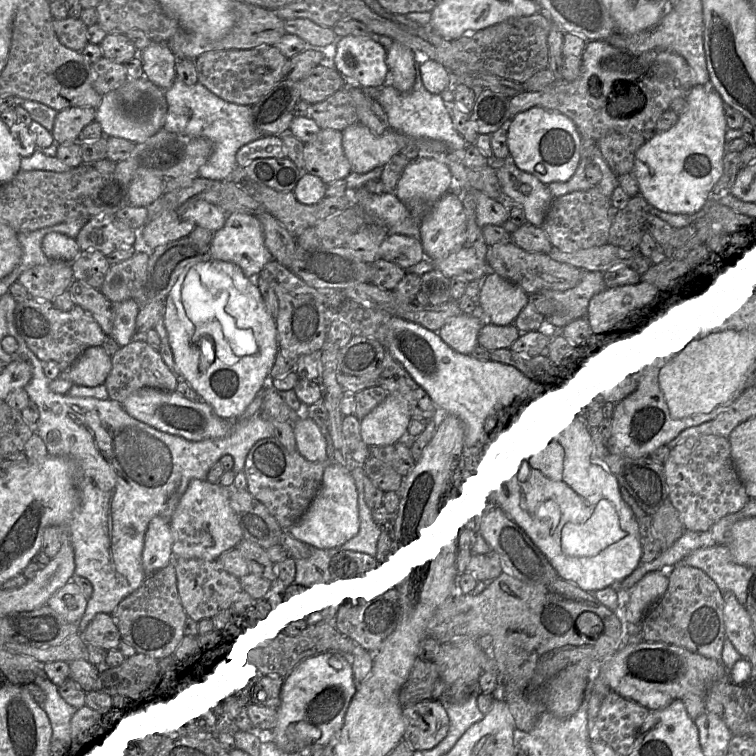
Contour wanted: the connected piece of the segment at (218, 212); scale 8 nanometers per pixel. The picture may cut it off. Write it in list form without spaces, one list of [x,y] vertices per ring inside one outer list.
[[[189,200],[177,210],[183,220],[192,221],[215,233],[225,225],[227,214],[217,205],[204,200]]]

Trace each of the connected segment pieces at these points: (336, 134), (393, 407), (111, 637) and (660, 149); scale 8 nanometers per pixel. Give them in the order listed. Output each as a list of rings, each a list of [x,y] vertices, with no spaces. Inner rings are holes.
[[[321,129],[312,140],[304,144],[304,172],[319,177],[327,185],[340,179],[346,179],[352,172],[342,147],[341,131]]]
[[[388,395],[360,420],[362,440],[369,448],[384,447],[398,442],[408,443],[408,427],[411,420],[402,402],[393,395]]]
[[[97,613],[80,634],[86,643],[105,651],[118,649],[121,636],[110,614]]]
[[[703,85],[694,86],[685,96],[687,107],[677,123],[665,132],[654,132],[635,154],[632,175],[636,178],[640,195],[653,207],[667,213],[692,215],[705,205],[723,174],[723,160],[727,152],[724,102],[720,95]]]

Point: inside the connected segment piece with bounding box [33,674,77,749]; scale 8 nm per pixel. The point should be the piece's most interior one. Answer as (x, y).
(59, 713)

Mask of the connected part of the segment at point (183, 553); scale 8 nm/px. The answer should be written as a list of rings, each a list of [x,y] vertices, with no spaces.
[[[192,480],[181,497],[171,520],[173,559],[215,561],[244,539],[238,517],[230,503],[227,487],[206,480]]]

